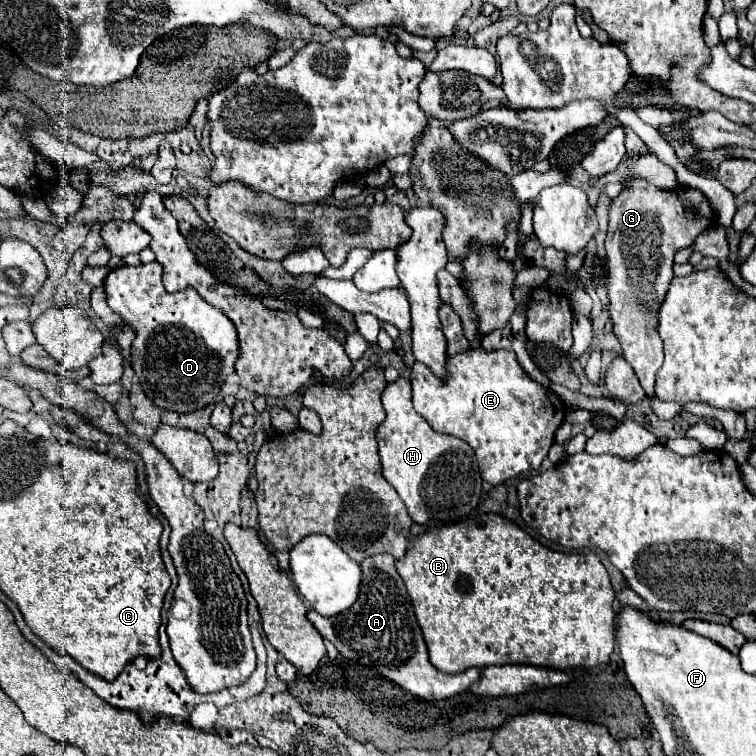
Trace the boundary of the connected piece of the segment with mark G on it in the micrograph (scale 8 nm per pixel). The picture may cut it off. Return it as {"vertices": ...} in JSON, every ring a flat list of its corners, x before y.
{"vertices":[[640,178,624,180,624,190,608,206,608,234,604,240,608,258,608,310,614,322,614,334,622,346,622,356,634,368,648,396,654,394,654,376,664,360,656,330,656,312,674,278,674,254,692,246,712,224,714,210,700,190,666,190]]}

